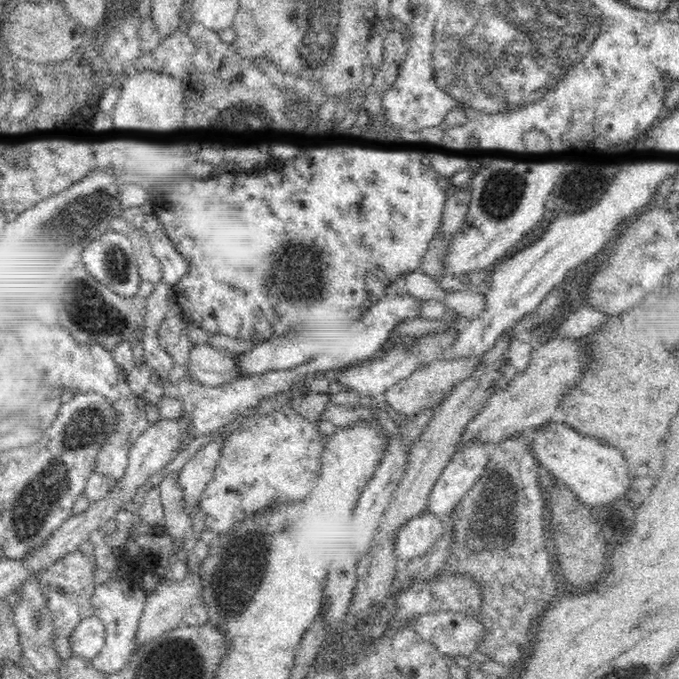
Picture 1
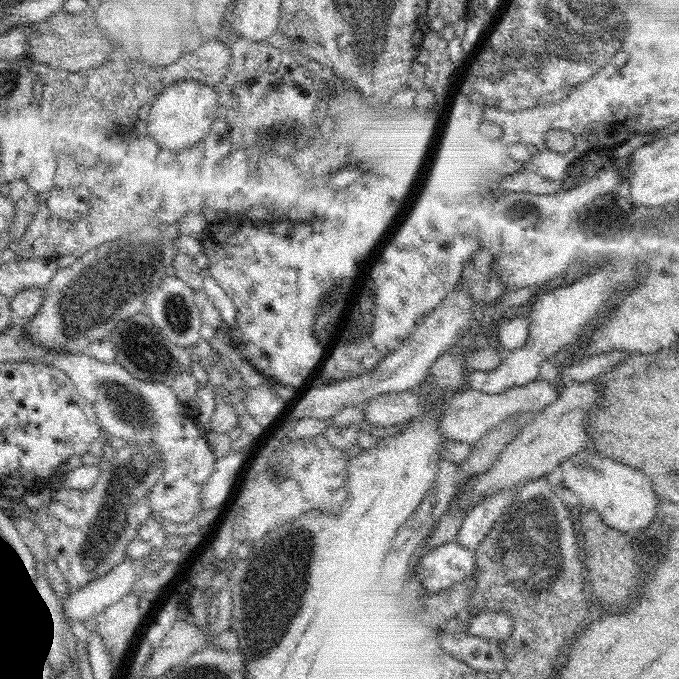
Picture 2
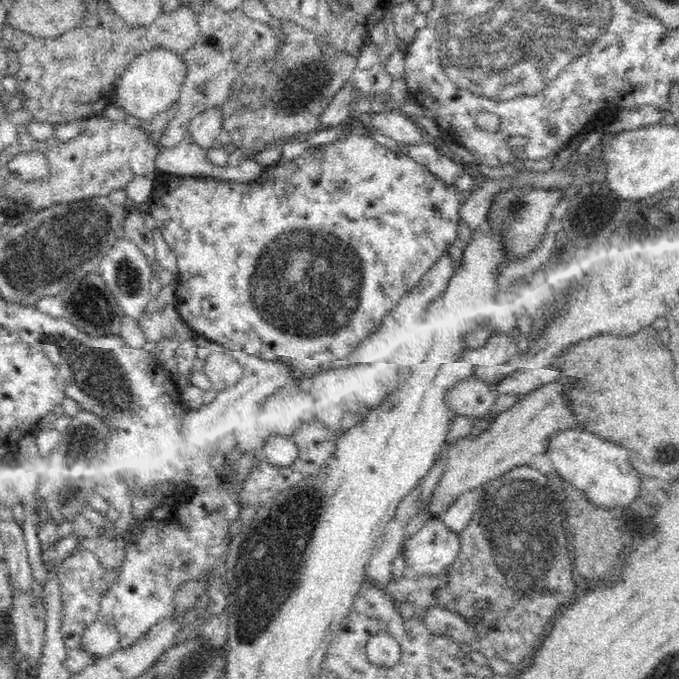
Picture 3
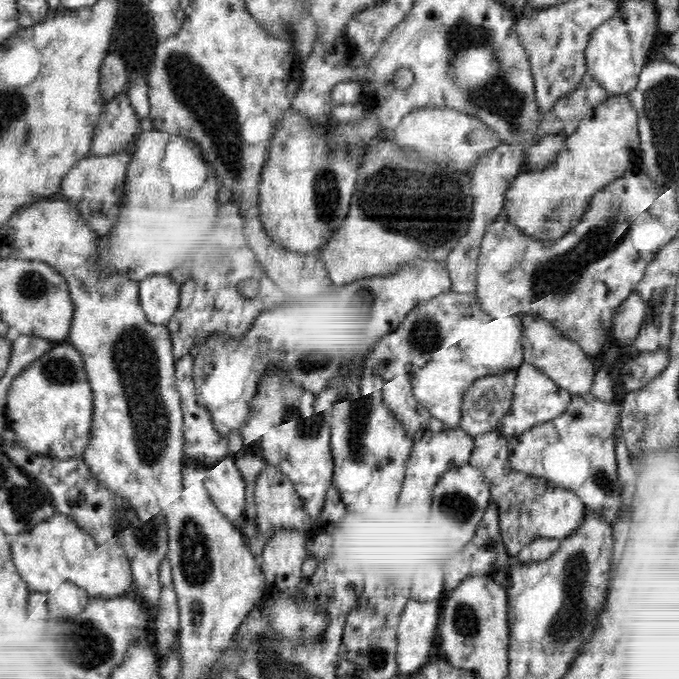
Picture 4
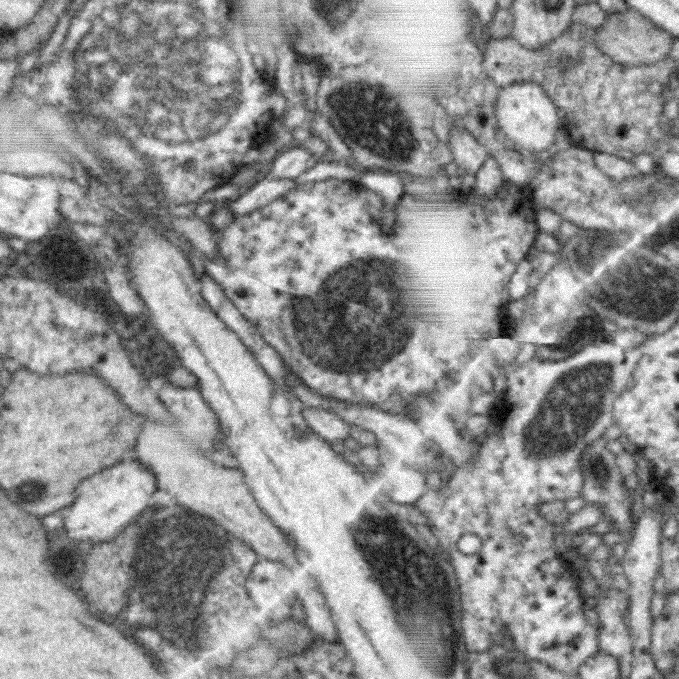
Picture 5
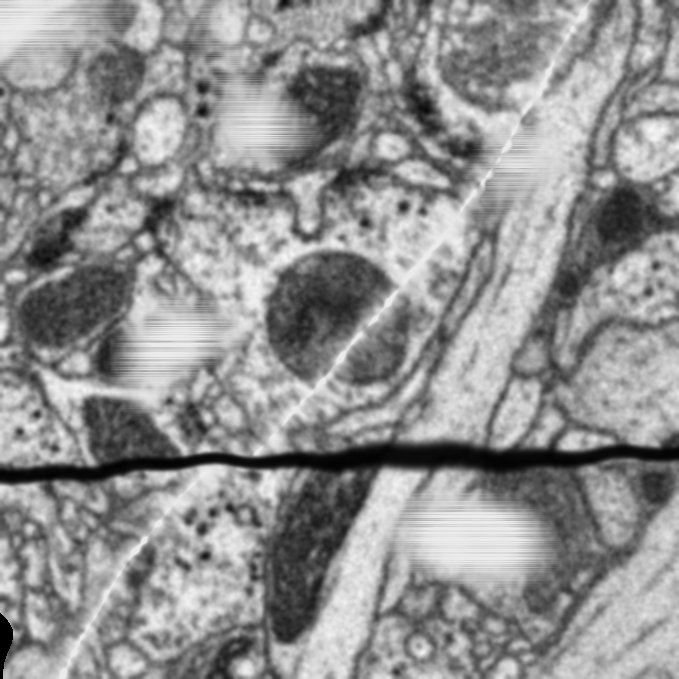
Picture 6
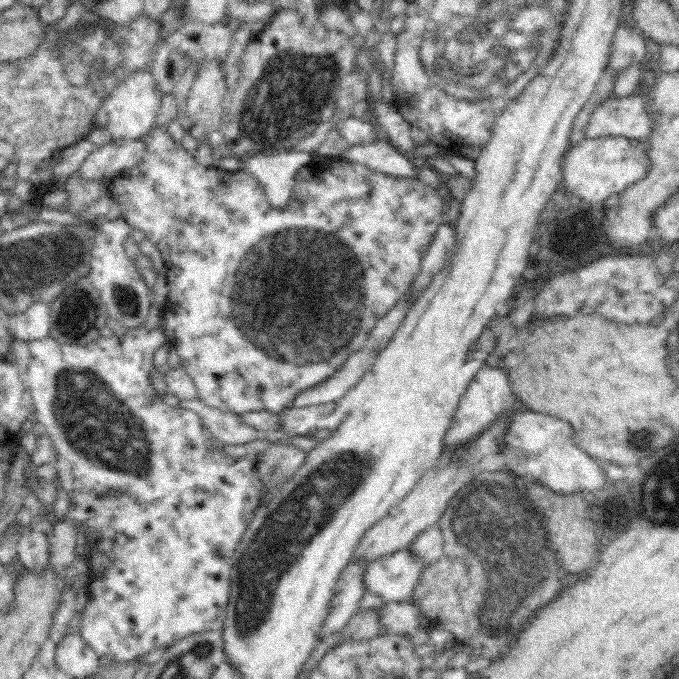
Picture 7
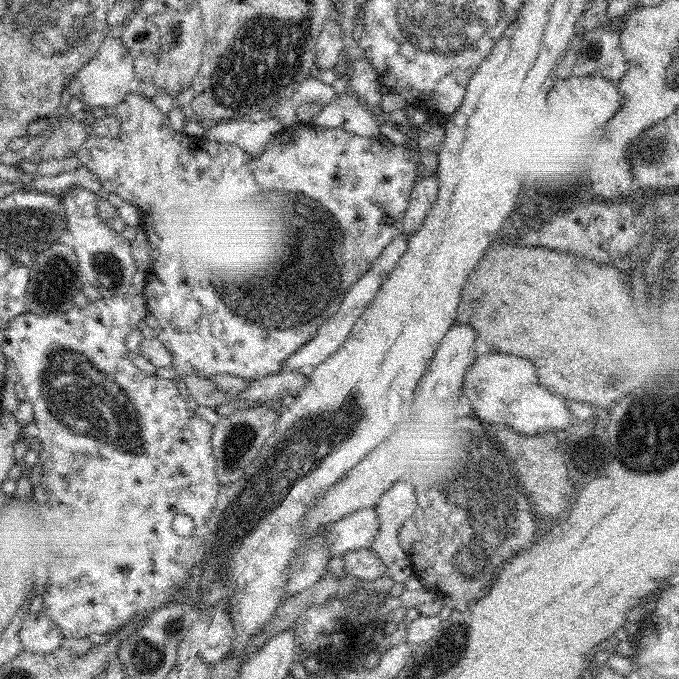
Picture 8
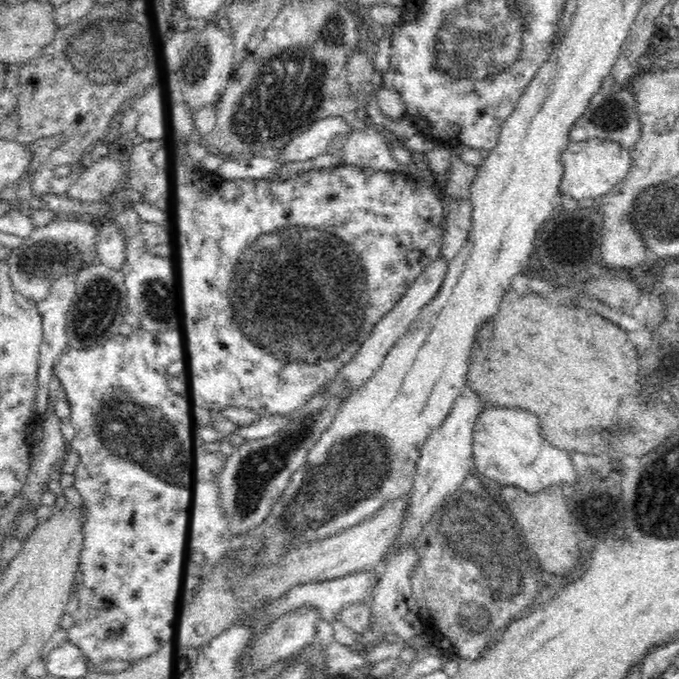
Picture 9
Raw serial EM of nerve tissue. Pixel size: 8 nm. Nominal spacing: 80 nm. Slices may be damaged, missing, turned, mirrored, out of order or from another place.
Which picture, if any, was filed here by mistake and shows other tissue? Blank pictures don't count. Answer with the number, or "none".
4

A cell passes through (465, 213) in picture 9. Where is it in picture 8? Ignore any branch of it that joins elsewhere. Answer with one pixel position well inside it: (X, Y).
(427, 191)

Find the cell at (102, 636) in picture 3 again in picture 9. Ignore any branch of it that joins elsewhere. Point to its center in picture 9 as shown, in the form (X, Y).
(66, 662)

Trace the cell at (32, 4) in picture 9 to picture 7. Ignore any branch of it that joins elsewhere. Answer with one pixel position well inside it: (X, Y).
(14, 34)

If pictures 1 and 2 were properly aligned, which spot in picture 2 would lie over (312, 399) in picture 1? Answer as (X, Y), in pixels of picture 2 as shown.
(346, 422)

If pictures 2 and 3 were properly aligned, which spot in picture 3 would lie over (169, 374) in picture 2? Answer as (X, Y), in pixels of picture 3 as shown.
(114, 333)

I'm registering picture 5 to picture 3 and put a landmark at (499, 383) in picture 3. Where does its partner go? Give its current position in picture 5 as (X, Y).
(194, 418)

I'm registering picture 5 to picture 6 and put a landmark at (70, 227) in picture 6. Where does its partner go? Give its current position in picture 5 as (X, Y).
(625, 199)

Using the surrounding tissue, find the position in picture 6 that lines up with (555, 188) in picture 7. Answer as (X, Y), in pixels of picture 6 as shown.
(596, 174)

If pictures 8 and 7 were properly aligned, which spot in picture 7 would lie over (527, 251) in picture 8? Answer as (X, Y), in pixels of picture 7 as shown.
(537, 313)

